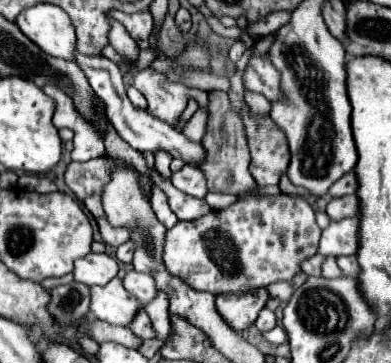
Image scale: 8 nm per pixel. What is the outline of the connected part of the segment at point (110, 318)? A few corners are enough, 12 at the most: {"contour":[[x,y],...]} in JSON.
{"contour":[[119,278],[91,288],[91,316],[129,326],[139,298]]}

